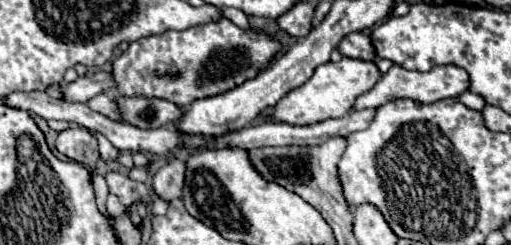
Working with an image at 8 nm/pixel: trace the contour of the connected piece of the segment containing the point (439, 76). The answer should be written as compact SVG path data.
M392 65L390 71L386 75L382 75L382 79L364 95L360 95L354 103L354 111L366 109L366 107L380 107L392 99L416 99L418 103L436 103L440 99L448 99L448 97L456 97L460 93L464 93L468 89L468 73L460 67L454 65L440 65L434 67L428 73L420 73L420 71L408 71L400 65Z

